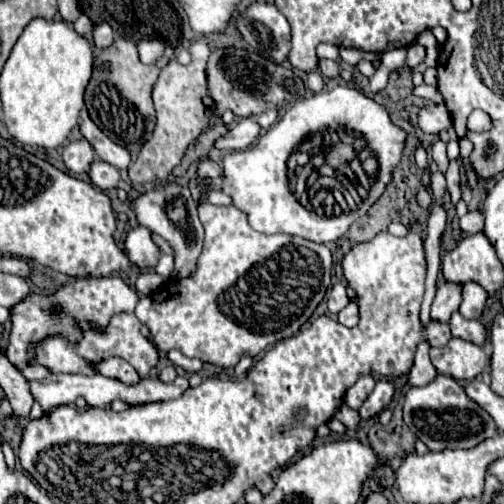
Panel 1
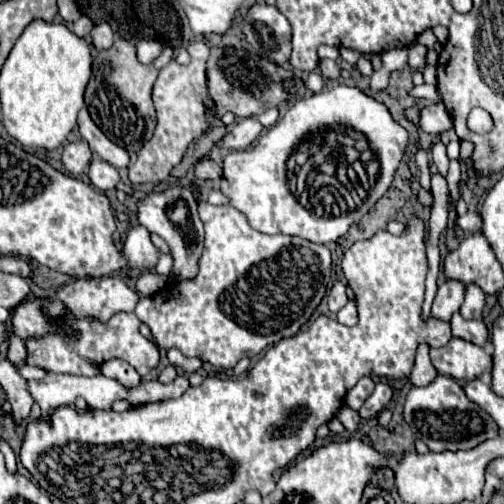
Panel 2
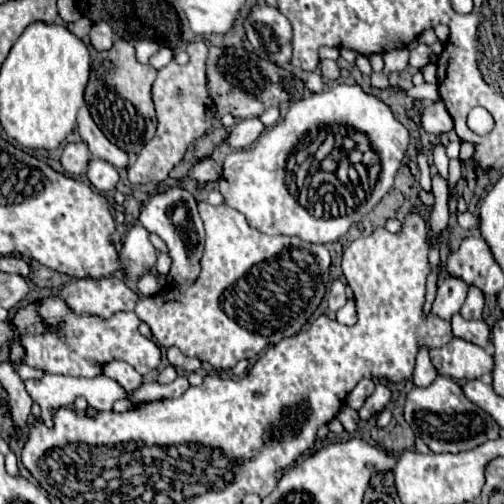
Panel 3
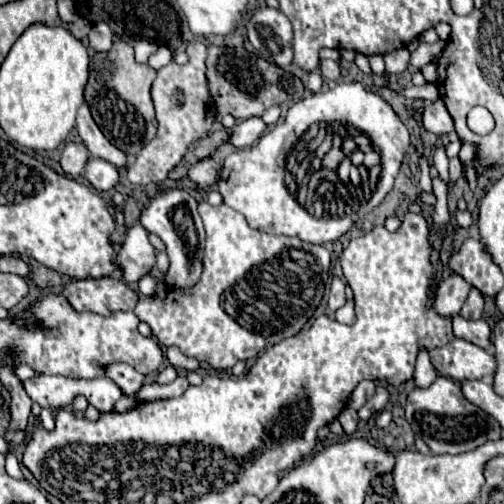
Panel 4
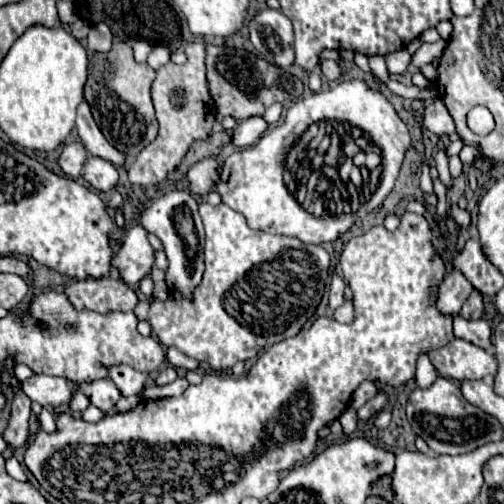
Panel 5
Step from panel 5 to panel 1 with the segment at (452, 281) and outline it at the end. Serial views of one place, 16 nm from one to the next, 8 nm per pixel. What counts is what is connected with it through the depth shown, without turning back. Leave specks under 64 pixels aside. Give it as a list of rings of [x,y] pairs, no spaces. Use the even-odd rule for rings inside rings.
[[[440,282],[436,298],[432,302],[432,318],[440,322],[448,322],[450,316],[460,308],[462,304],[462,284],[454,282]]]

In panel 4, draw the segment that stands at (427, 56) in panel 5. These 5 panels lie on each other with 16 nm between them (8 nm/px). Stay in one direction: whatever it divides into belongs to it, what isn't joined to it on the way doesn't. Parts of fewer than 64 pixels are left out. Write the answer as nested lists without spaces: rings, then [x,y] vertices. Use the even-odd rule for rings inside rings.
[[[438,40],[434,44],[420,44],[420,48],[416,52],[412,52],[410,62],[432,62],[434,58],[440,58],[444,46],[446,46],[444,40]]]

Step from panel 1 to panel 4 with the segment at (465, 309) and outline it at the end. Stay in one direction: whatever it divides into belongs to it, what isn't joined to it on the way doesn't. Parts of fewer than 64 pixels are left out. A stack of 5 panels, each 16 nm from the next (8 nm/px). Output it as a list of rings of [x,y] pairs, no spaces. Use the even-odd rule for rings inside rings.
[[[472,288],[472,292],[468,294],[468,298],[460,310],[460,314],[466,320],[478,320],[482,316],[482,310],[484,310],[484,296],[480,290]]]

